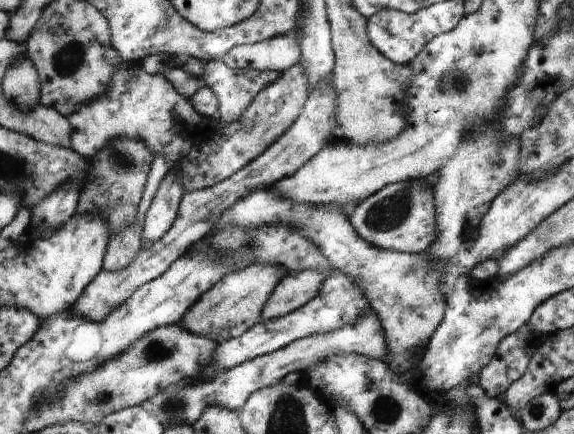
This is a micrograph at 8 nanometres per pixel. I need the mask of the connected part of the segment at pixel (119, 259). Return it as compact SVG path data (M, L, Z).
M138 223L129 228L123 228L117 234L112 234L104 270L123 272L129 264L133 264L133 260L137 260L143 246L144 228L141 228Z

